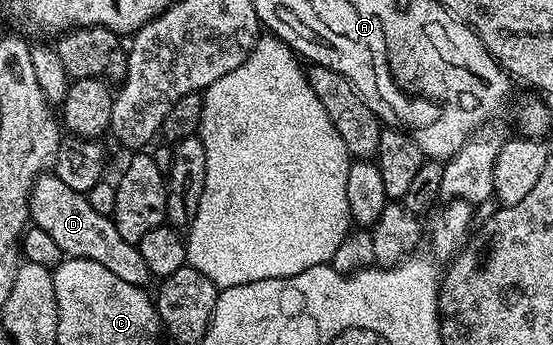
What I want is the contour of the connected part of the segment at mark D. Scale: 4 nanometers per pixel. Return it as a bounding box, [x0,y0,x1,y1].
[30,173,152,288]

